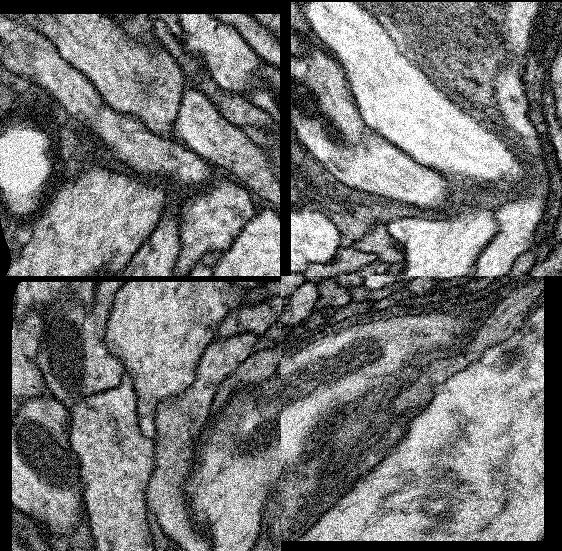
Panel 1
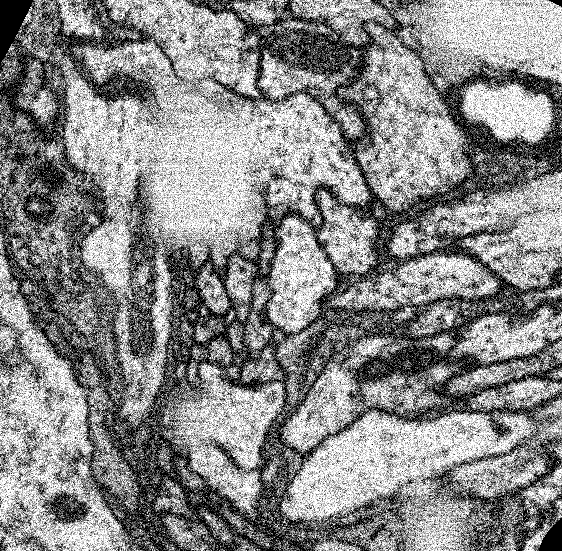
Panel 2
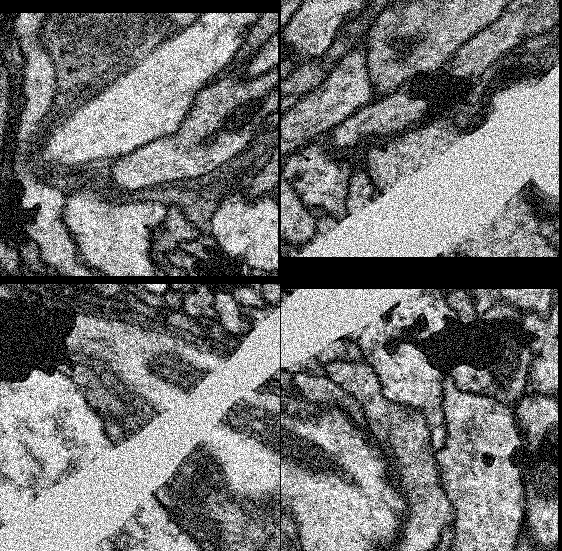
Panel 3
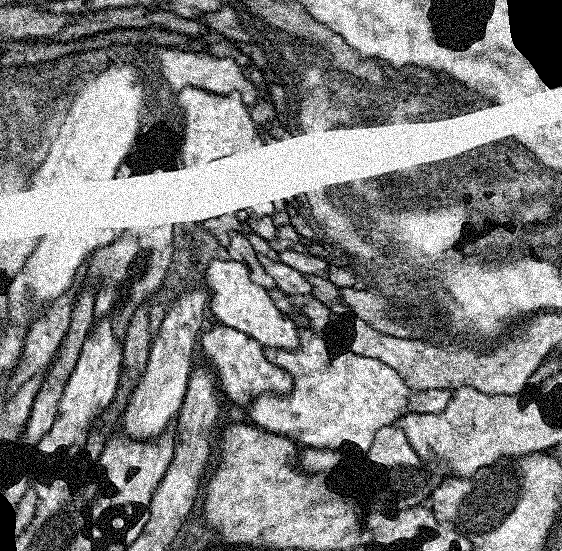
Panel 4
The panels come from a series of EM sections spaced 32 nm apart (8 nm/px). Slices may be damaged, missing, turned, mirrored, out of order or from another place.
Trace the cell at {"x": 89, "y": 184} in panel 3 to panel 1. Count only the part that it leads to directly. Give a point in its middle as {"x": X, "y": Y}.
{"x": 439, "y": 252}

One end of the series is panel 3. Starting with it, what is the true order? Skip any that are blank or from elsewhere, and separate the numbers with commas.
3, 1, 2, 4

